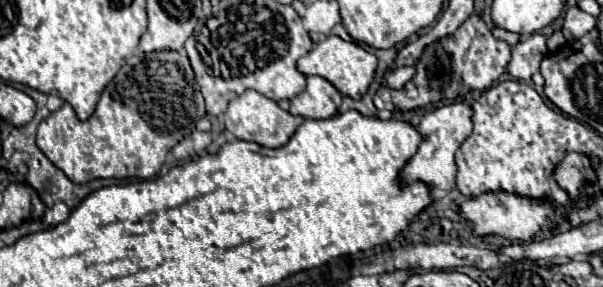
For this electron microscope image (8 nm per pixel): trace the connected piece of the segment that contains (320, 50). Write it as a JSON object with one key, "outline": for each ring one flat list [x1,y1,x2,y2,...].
{"outline":[[328,36,326,40,318,42,306,56,302,56,298,60,298,70,306,76,310,76,310,74,322,76,328,82,332,82,336,86,336,90,342,92,344,96,360,100,366,94,366,90,374,78,376,56,366,52,364,48,360,48,356,42,344,42,338,36]]}

